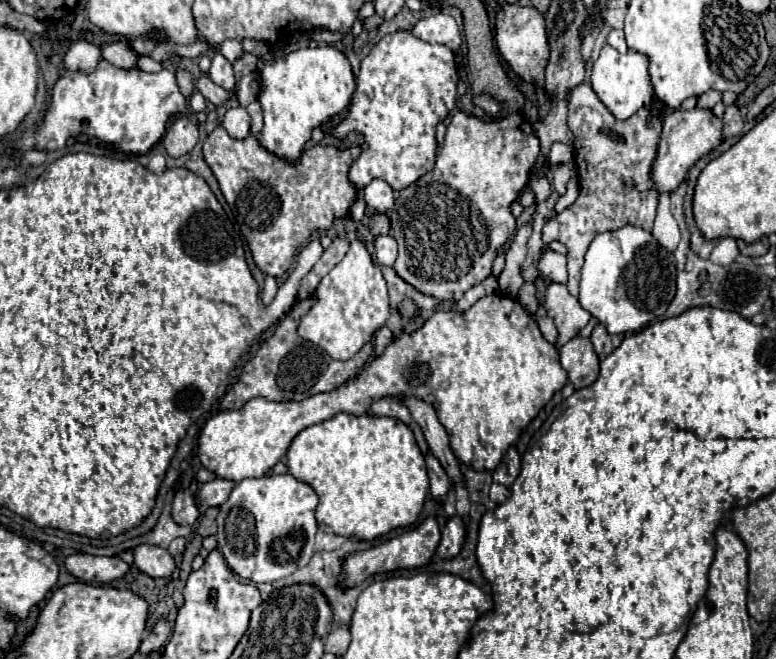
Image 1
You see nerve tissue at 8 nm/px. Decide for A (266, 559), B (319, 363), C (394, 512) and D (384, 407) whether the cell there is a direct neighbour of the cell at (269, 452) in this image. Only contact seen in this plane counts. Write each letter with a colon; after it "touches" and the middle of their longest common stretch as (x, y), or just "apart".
A: touches (253, 477)
B: touches (300, 399)
C: touches (319, 423)
D: touches (383, 397)

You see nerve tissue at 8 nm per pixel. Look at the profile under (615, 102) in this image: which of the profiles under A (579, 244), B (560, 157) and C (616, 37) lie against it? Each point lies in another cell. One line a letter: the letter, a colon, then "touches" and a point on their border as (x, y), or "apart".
A: touches (607, 107)
B: apart
C: touches (616, 49)

